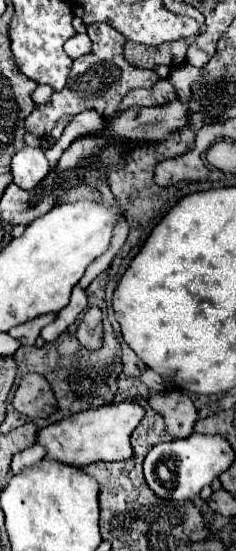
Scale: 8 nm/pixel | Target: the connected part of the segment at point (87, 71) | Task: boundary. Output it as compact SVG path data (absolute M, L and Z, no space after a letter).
M91 24L89 26L89 38L93 42L93 48L87 56L81 56L77 60L73 60L67 84L61 92L53 92L49 106L35 106L35 110L25 118L25 132L33 134L33 136L47 136L53 126L57 124L57 120L61 116L75 116L83 110L97 110L101 116L109 118L115 114L119 102L123 100L123 96L131 90L131 88L150 89L155 84L155 80L159 80L152 70L141 70L131 66L125 56L123 56L123 46L125 46L125 38L111 26L105 24Z

